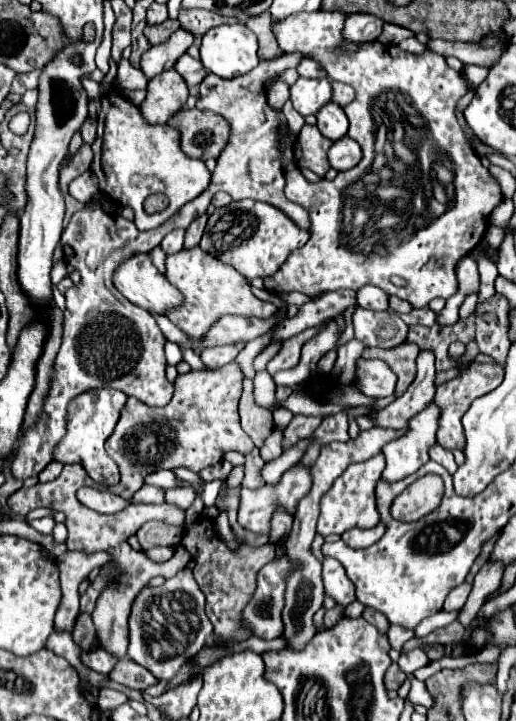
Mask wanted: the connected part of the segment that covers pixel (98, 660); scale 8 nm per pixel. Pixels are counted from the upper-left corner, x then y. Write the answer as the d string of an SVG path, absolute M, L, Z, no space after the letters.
M98 649L94 653L84 653L82 655L82 663L88 665L90 669L108 675L110 669L114 669L114 665L118 663L116 657L110 657L110 653L104 653L104 649Z

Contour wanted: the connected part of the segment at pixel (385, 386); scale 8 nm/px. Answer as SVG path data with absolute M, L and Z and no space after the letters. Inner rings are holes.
M358 359L356 381L358 389L368 397L388 397L394 395L396 375L382 361L366 361Z

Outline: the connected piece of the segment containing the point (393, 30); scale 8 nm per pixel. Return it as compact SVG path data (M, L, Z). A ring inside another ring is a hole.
M386 23L382 35L378 37L378 41L398 45L402 39L408 39L408 37L414 37L414 35L416 35L416 33L410 31L410 29L406 29L406 27L400 27L400 25L394 25L394 23Z

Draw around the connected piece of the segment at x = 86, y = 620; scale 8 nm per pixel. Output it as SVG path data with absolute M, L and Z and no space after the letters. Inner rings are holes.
M80 613L78 615L78 621L74 625L74 633L72 633L74 641L84 651L90 651L90 645L94 641L94 633L96 633L96 629L94 629L94 623L92 623L92 615L90 613Z

